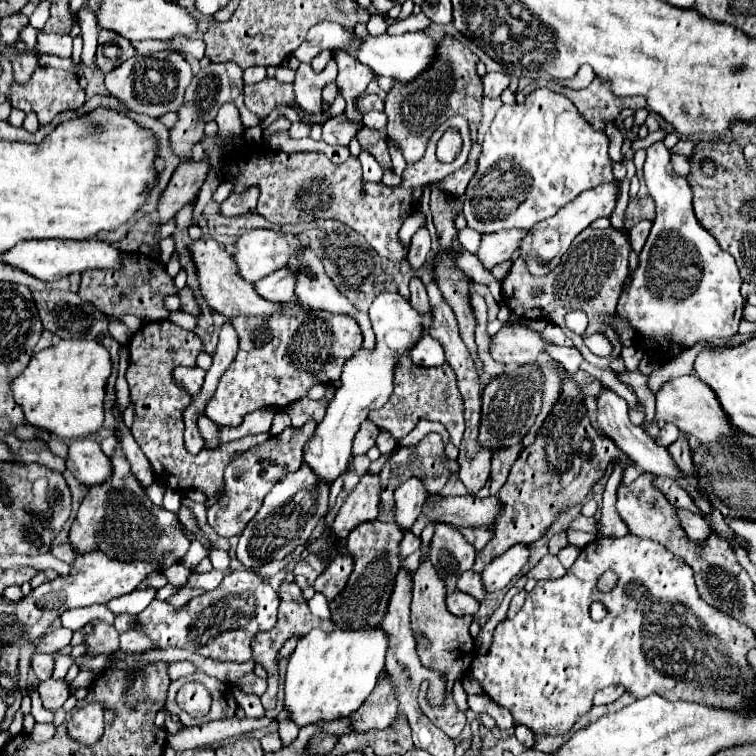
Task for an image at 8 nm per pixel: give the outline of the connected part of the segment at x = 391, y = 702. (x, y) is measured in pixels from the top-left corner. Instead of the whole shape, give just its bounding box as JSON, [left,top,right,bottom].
[353,676,397,732]

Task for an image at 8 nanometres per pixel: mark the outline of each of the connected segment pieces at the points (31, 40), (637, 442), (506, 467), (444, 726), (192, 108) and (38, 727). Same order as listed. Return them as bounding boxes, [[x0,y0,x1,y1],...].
[[19,26,37,50],[597,388,679,478],[491,446,523,496],[419,692,465,738],[169,62,262,160],[31,722,55,742]]

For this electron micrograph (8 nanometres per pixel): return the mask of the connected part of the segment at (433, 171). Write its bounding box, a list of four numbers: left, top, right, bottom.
[223,116,471,260]

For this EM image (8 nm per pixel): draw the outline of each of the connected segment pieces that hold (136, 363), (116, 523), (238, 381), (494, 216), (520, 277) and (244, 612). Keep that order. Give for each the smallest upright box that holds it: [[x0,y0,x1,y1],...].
[[127,320,270,496],[69,402,189,568],[205,308,363,426],[461,88,613,234],[501,228,631,346],[137,570,279,662]]

